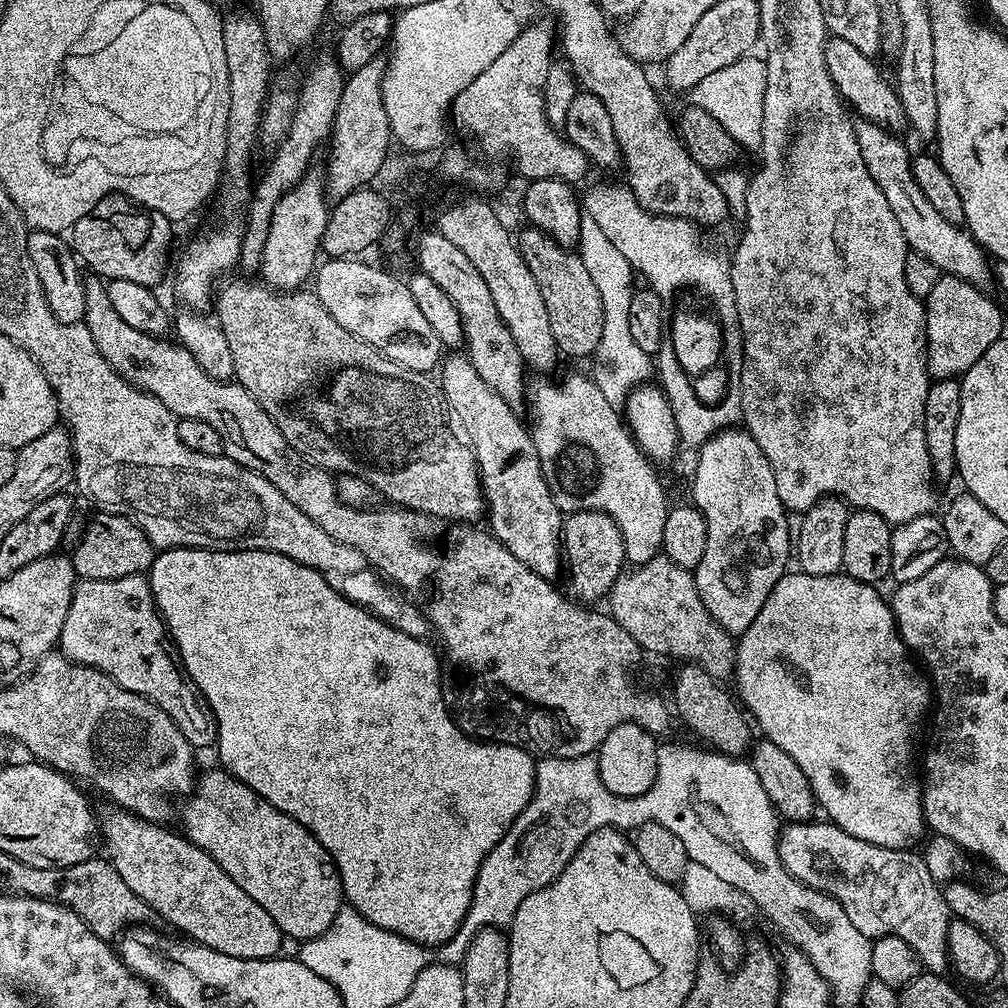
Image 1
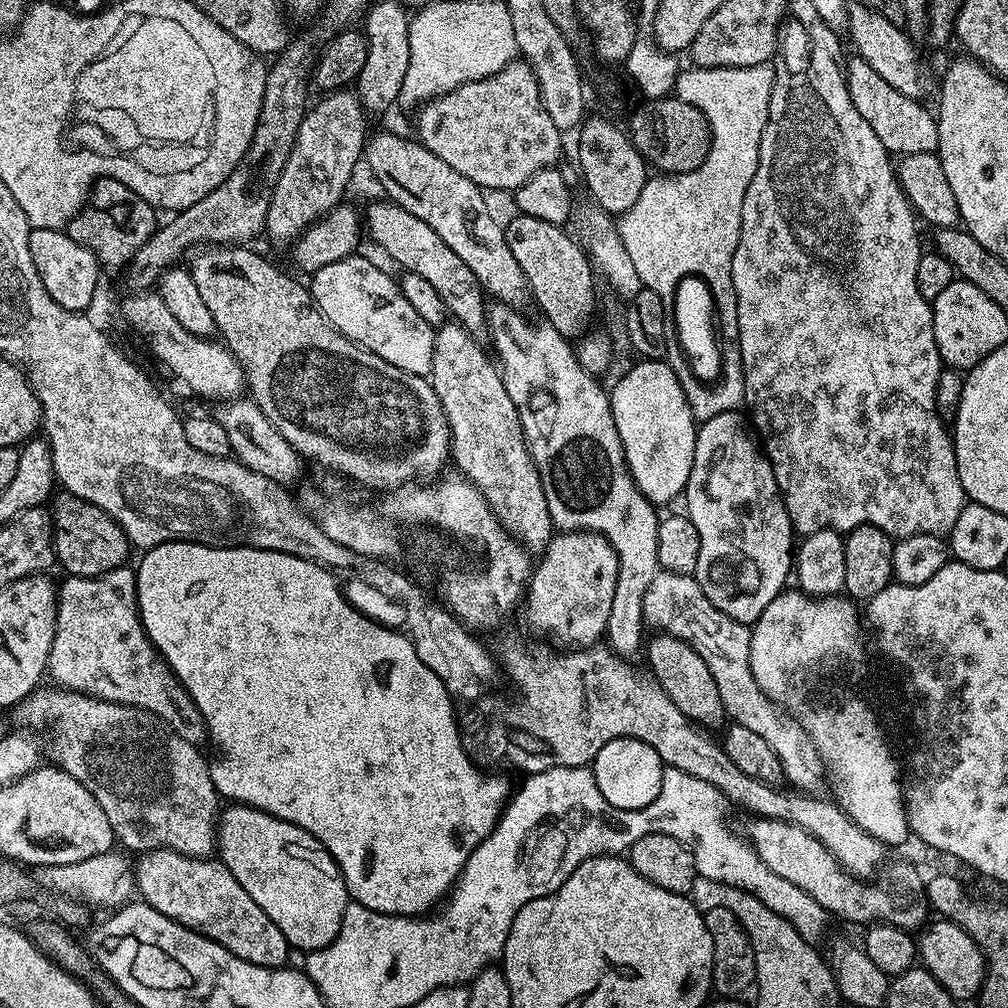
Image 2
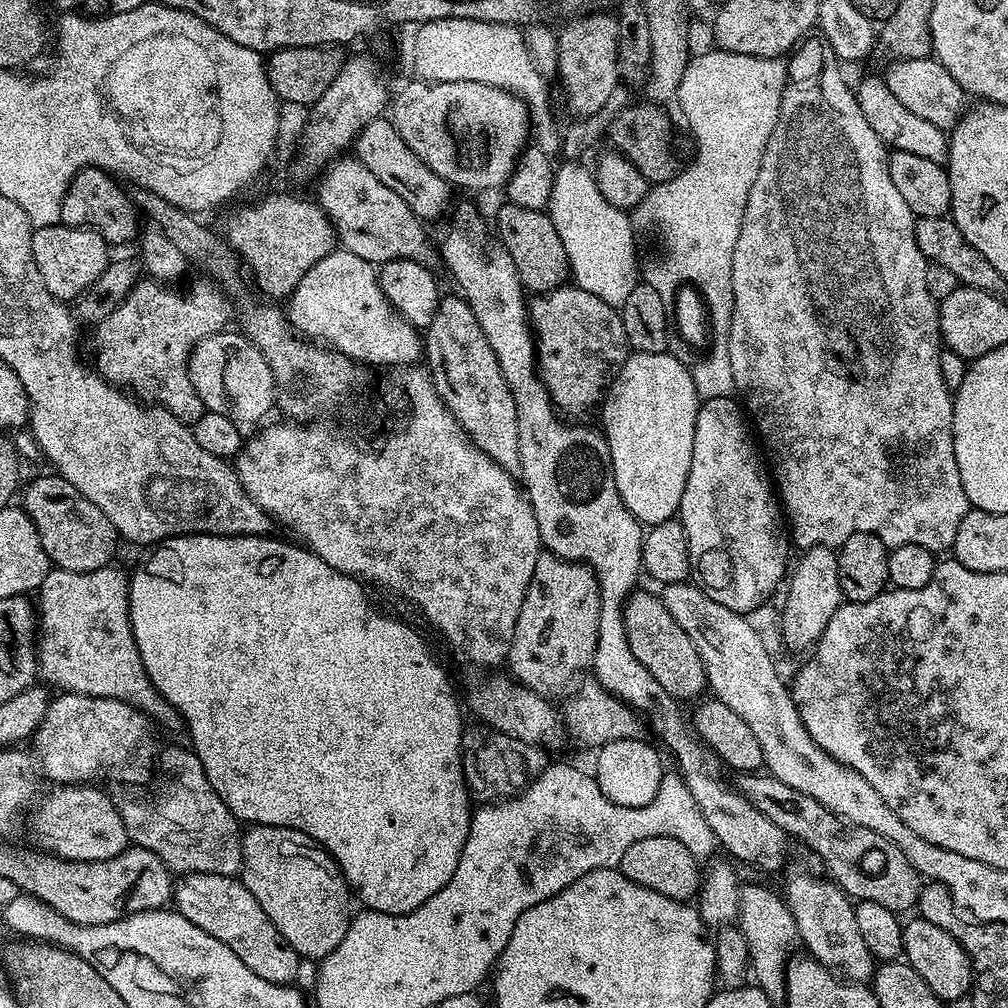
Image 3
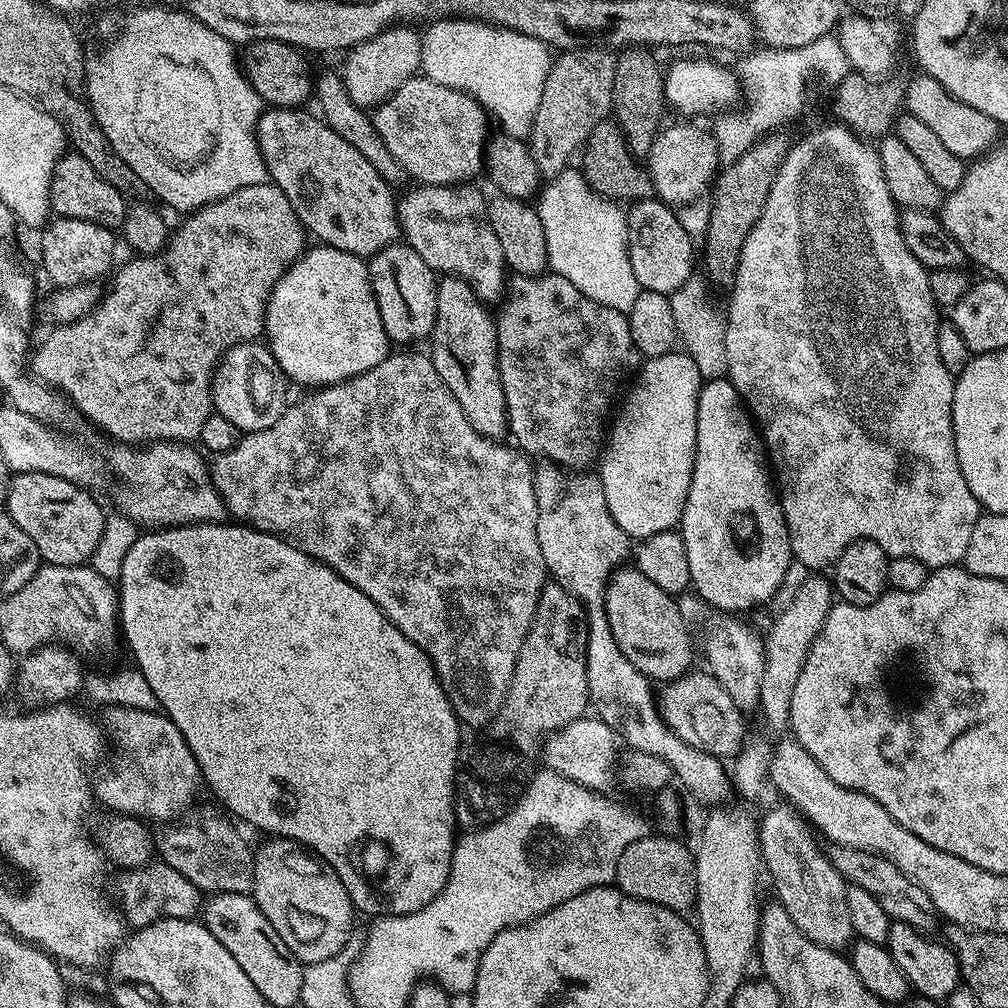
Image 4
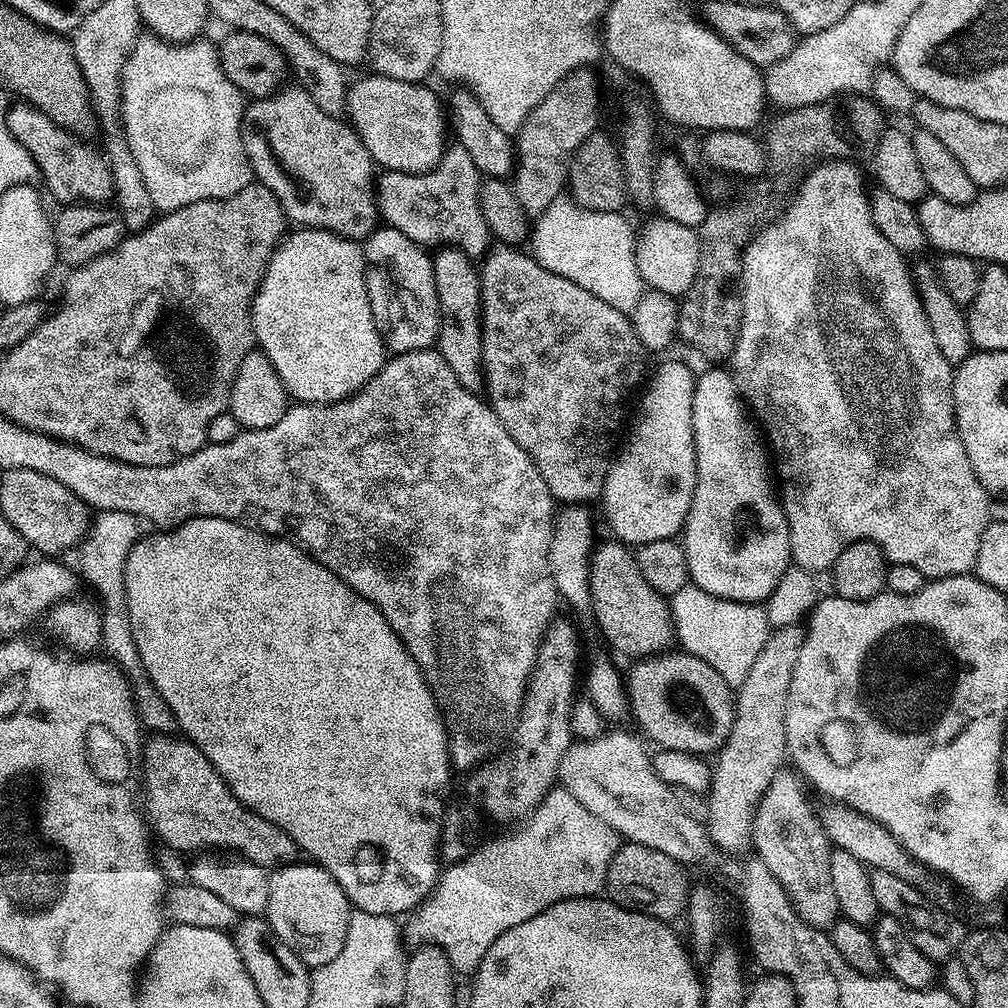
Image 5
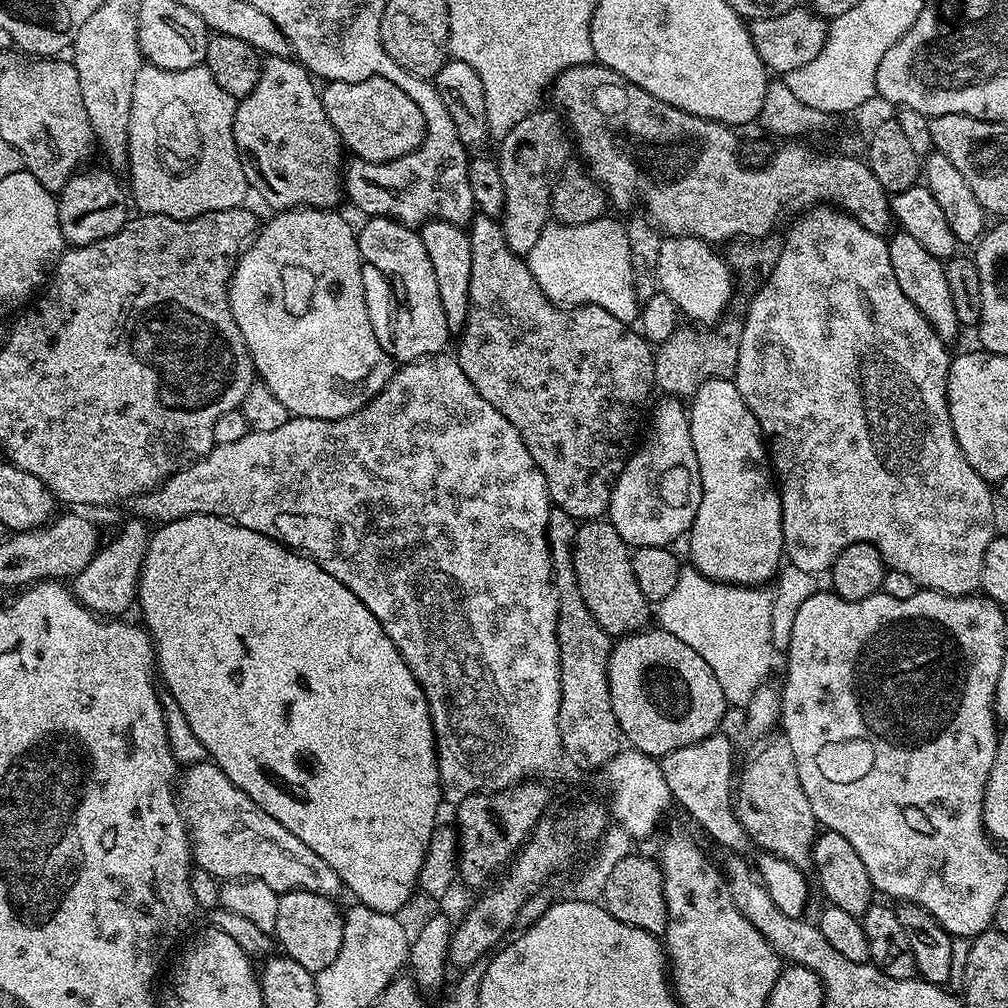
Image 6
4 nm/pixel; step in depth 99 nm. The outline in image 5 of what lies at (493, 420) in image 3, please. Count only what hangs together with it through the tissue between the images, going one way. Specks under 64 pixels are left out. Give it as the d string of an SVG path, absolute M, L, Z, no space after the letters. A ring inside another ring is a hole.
M441 246L432 256L434 286L440 303L440 334L438 350L446 358L446 366L454 370L458 382L466 390L479 393L485 387L482 358L482 330L480 329L480 273L473 257L460 248Z

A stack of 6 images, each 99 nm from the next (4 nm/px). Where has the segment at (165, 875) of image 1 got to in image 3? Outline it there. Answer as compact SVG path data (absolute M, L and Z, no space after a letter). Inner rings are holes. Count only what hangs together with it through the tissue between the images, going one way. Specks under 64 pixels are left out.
M222 874L181 875L174 884L174 908L181 912L198 930L206 930L210 938L218 938L222 946L230 946L238 958L258 978L266 978L266 982L291 985L298 974L301 956L278 934L274 922L266 918L266 910L258 906L254 894L246 890L243 880L236 876Z

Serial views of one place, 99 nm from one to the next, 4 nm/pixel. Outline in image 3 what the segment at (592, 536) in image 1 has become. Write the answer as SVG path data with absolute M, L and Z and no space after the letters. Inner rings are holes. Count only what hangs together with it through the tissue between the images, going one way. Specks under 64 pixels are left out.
M541 551L538 562L534 562L534 574L530 578L522 610L518 610L518 622L514 626L514 638L506 661L507 671L519 684L525 684L539 696L553 698L564 691L567 693L577 683L576 675L587 673L594 662L599 617L600 587L596 573L587 564L577 564L574 560L558 558L550 551Z

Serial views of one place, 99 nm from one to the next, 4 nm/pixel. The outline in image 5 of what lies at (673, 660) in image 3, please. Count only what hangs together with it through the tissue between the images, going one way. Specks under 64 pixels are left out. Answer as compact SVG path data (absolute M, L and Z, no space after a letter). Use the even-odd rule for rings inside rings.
M615 538L597 543L590 566L592 613L604 640L616 652L631 658L659 656L676 640L669 601L638 570L635 551Z

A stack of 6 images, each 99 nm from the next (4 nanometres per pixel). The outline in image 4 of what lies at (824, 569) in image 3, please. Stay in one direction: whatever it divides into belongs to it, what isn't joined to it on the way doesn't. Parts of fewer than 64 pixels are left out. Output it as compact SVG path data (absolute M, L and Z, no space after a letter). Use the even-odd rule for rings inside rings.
M810 574L806 578L806 582L802 582L801 589L798 590L797 597L794 602L790 602L790 606L786 610L775 613L776 621L772 624L768 636L764 640L764 677L762 678L762 686L760 687L760 703L758 712L764 715L764 720L773 728L774 731L780 732L789 727L790 721L790 698L794 698L794 685L798 682L798 674L802 674L802 666L806 662L806 658L812 649L814 643L820 636L822 626L826 622L828 612L834 603L834 584L831 579L828 580L824 574Z

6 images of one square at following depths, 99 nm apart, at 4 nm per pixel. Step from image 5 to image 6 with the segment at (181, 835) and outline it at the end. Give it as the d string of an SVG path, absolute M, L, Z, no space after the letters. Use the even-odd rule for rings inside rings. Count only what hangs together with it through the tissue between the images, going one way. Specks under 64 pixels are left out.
M189 764L178 780L178 803L188 826L195 867L214 874L217 880L261 880L275 892L306 890L323 896L339 897L342 885L338 874L306 846L298 842L282 822L274 822L217 764Z

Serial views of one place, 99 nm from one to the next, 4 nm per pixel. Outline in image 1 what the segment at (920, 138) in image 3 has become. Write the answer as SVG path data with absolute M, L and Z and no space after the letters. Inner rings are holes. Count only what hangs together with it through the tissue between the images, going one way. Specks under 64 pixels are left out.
M832 36L826 50L826 70L830 70L830 78L834 82L837 92L844 102L851 108L857 108L859 114L865 120L871 120L873 124L880 124L889 132L899 133L906 124L904 106L896 93L893 81L888 80L880 73L877 61L871 56L862 54L846 38Z

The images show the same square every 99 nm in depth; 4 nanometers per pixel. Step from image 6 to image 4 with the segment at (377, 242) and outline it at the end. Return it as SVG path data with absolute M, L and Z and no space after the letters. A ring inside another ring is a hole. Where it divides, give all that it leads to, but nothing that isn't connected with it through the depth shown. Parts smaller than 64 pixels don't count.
M403 242L386 246L367 261L367 266L372 292L376 295L382 326L389 341L396 346L412 346L415 340L427 341L434 330L438 314L437 273L426 266L422 258L418 258L410 245Z

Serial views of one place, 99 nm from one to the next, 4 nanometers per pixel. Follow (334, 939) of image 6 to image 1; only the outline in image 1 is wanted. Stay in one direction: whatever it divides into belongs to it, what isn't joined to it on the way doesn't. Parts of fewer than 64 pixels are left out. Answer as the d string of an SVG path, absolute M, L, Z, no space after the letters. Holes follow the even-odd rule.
M215 771L205 776L203 773L199 777L198 787L183 801L184 809L178 812L178 820L180 816L184 823L183 835L194 846L206 850L206 854L210 854L210 858L214 858L214 862L218 862L218 866L222 866L222 870L226 870L226 874L230 874L230 878L234 878L234 882L238 882L238 886L242 886L242 890L246 890L246 894L250 894L250 898L254 898L254 902L258 902L270 918L274 918L285 937L293 936L296 942L318 938L318 934L325 932L330 922L334 922L334 914L338 914L344 900L340 873L336 871L328 851L312 837L311 832L290 818L290 814L270 806L266 798L250 790L250 786L229 772Z

